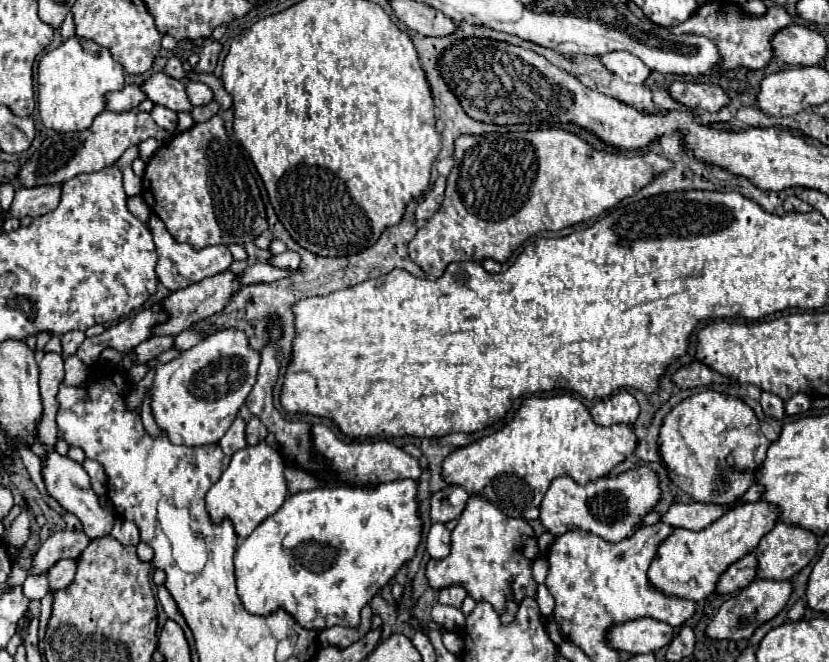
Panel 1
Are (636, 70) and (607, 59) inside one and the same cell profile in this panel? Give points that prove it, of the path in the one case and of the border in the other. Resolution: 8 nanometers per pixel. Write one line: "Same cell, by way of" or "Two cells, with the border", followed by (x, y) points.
Same cell, by way of (626, 57)

